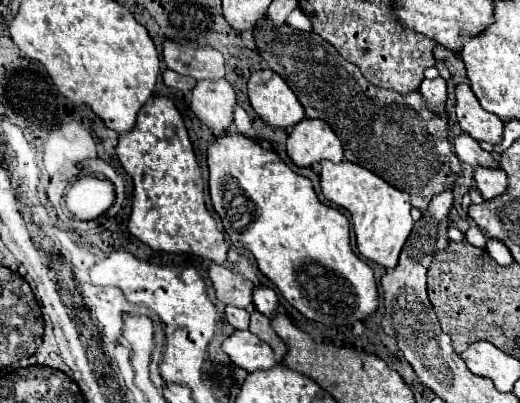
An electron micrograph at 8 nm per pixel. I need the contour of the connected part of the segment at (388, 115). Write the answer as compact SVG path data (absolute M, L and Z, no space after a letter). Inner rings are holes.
M264 16L254 30L260 56L280 74L302 102L308 118L326 120L342 140L344 158L382 176L390 186L412 196L412 206L428 210L434 194L452 190L458 172L450 170L452 142L448 118L432 114L418 92L398 94L378 88L362 76L360 68L342 58L320 34L300 32L288 24L274 28Z

